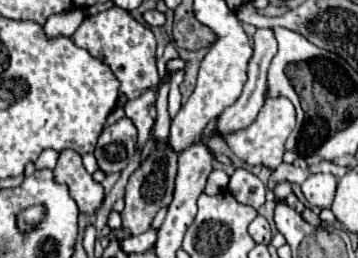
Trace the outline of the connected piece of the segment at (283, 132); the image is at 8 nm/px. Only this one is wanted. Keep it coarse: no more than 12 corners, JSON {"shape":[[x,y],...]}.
{"shape":[[266,98],[256,122],[226,134],[246,164],[282,162],[296,114],[286,98]]}

